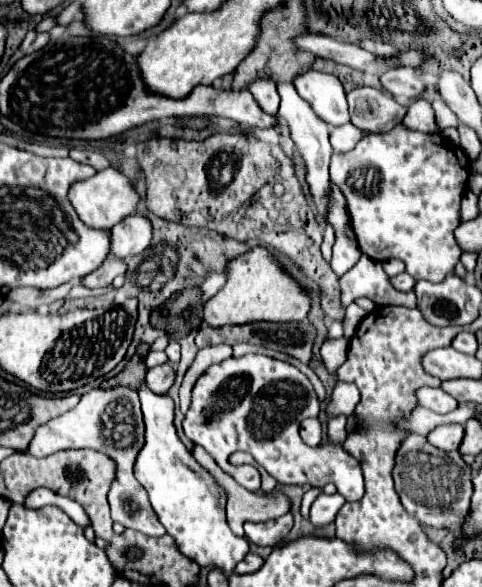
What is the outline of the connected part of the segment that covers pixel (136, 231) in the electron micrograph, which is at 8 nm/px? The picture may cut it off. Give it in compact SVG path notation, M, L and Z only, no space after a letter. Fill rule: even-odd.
M129 215L109 231L109 255L117 259L129 259L149 247L151 223L143 215Z

